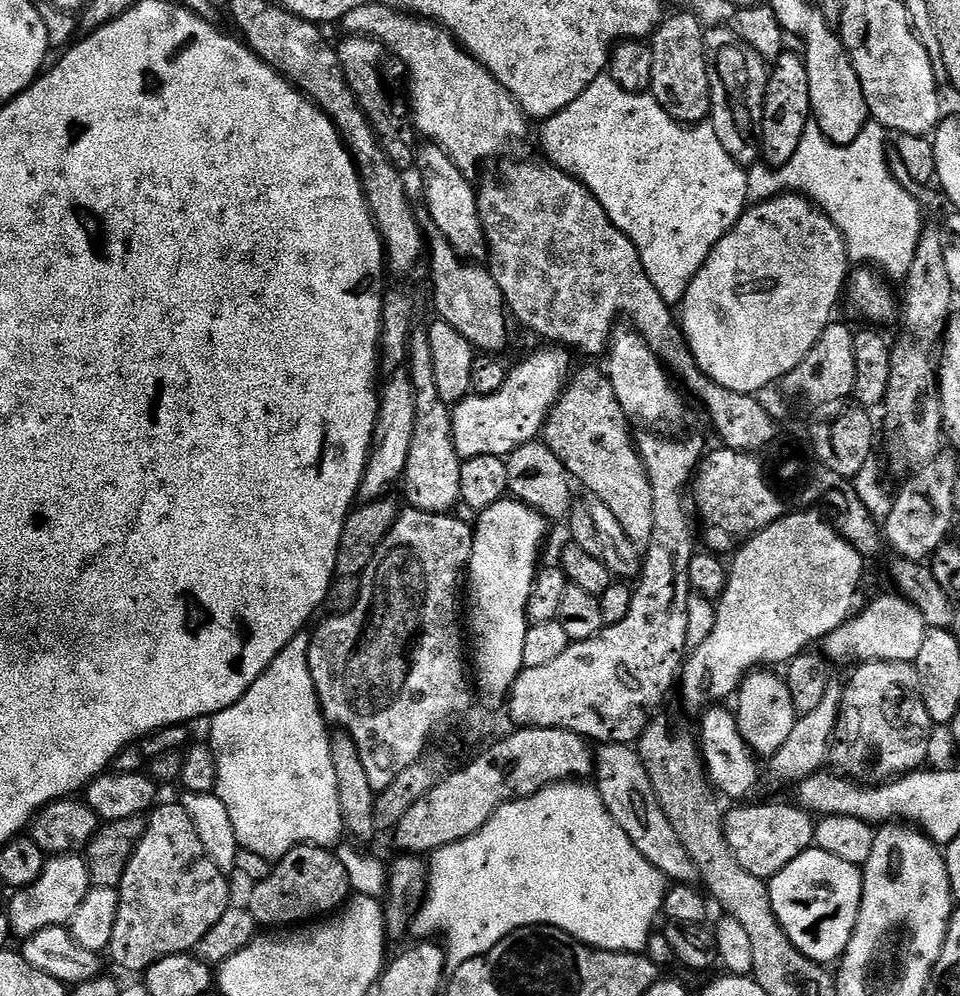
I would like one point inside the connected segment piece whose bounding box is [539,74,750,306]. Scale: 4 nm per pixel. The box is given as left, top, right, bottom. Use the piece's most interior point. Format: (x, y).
(671, 188)

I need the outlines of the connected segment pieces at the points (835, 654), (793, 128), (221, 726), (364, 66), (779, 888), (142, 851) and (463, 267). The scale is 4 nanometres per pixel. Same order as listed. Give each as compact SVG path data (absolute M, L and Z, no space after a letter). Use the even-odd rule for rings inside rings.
M891 595L880 596L877 600L870 601L861 612L859 609L845 624L825 636L822 641L823 655L829 661L837 660L840 664L848 663L852 664L851 666L873 660L903 664L915 662L918 650L922 650L922 638L926 631L922 615L906 597Z
M781 54L771 61L768 85L764 91L764 104L760 107L760 154L763 163L771 168L790 162L802 142L802 134L813 119L810 85L807 82L807 64L803 55Z
M307 635L295 636L280 651L278 658L274 658L274 662L270 662L270 666L266 666L266 670L256 679L254 686L250 686L250 690L246 690L246 694L241 700L211 717L209 724L212 725L209 726L208 737L206 737L206 743L214 754L214 762L218 762L215 794L218 798L222 798L226 811L230 813L230 822L234 822L234 834L238 838L241 849L253 851L254 854L261 855L262 858L271 862L280 861L288 851L292 851L300 845L316 845L320 848L335 849L346 836L342 822L342 810L338 806L338 777L334 775L334 758L330 758L332 736L329 725L324 719L324 711L320 709L318 694L314 690L314 678L310 678L308 642Z
M351 34L343 37L345 40L341 44L335 45L338 54L338 62L342 66L342 74L348 83L348 92L356 95L356 104L364 111L364 116L368 119L368 124L372 127L372 132L376 135L376 140L380 143L380 148L384 151L383 159L389 164L393 164L401 174L407 173L415 165L416 150L418 147L418 133L413 125L410 115L410 105L406 99L406 73L403 64L376 40L370 36L353 36Z
M815 846L798 854L790 866L767 881L772 909L786 938L806 958L825 966L839 961L848 949L862 902L864 877L861 869Z
M172 802L172 804L157 803L151 809L147 821L148 828L144 831L143 838L138 842L138 846L126 866L126 874L122 874L122 882L118 889L120 894L118 918L114 922L114 934L110 934L110 942L106 949L107 955L112 955L112 960L118 967L125 968L128 972L137 972L137 974L147 972L150 966L154 966L154 962L158 962L162 958L191 953L198 946L198 942L202 942L202 938L206 938L206 934L210 934L212 927L218 923L218 918L222 918L222 914L226 914L226 910L230 906L230 900L228 900L229 877L220 872L218 866L214 866L214 862L210 862L202 842L198 842L198 830L194 830L194 822L190 822L190 814L186 814L184 807L178 802Z
M435 230L427 233L426 256L427 259L432 259L432 304L436 307L435 315L450 326L454 326L454 330L458 330L458 334L462 334L462 338L466 338L477 350L496 350L492 348L506 347L510 316L506 311L502 290L496 279L492 277L491 271L479 263L465 262L446 242L446 238L442 238L442 234Z

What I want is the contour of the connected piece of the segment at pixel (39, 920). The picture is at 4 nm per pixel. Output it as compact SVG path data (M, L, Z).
M73 854L45 859L40 877L30 887L11 893L12 901L8 904L6 915L12 927L13 937L27 938L36 934L38 930L67 925L78 906L82 906L91 887L88 862L83 855Z

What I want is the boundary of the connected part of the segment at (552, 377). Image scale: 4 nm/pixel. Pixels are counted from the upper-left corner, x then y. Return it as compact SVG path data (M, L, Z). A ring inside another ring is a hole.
M536 352L528 356L515 369L509 371L506 382L502 382L502 390L489 396L469 394L465 400L452 408L452 433L454 446L458 450L461 461L478 458L482 454L508 457L515 448L523 444L531 444L543 433L544 424L548 421L550 410L556 405L562 391L562 380L556 372L544 372L544 356Z

